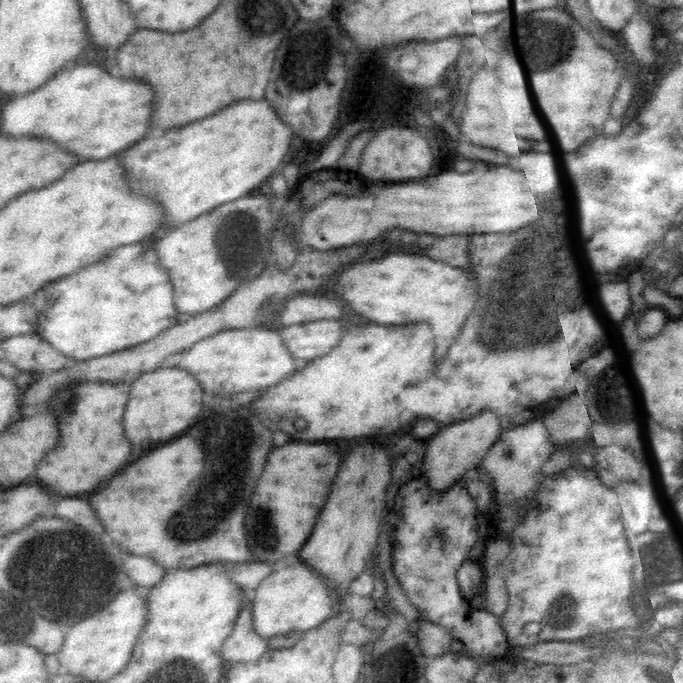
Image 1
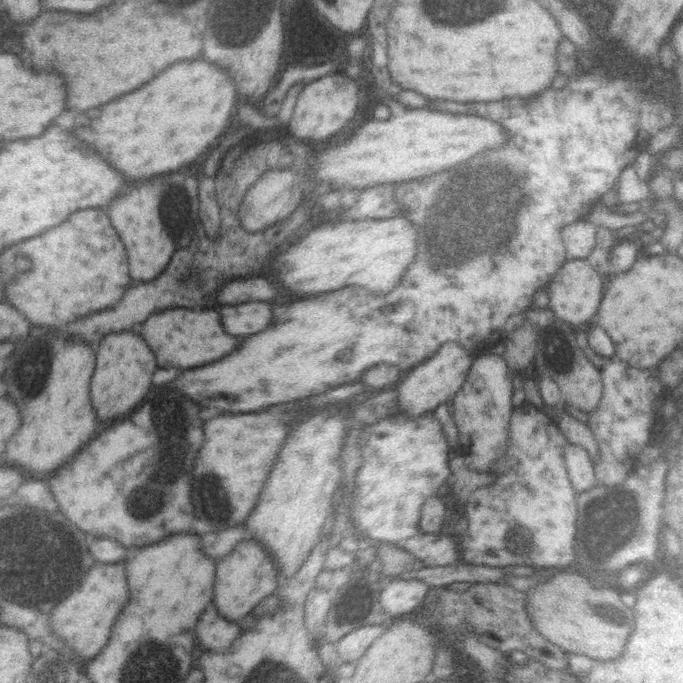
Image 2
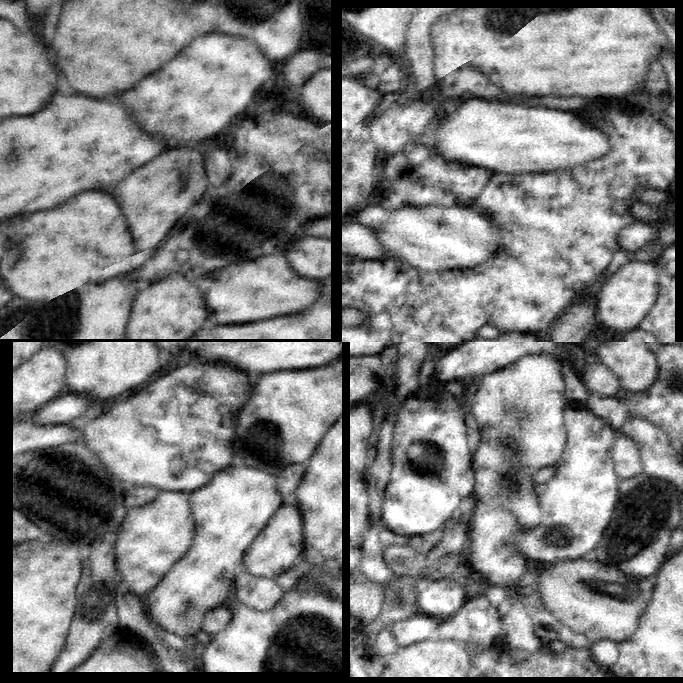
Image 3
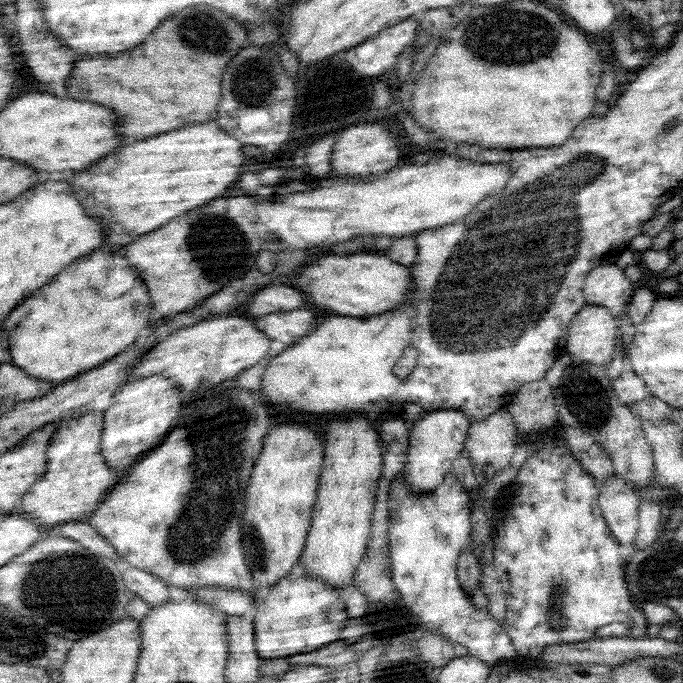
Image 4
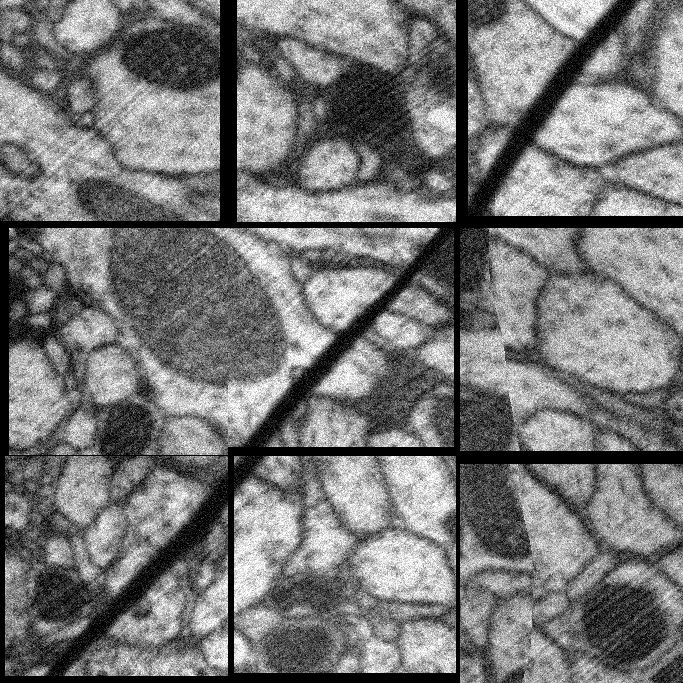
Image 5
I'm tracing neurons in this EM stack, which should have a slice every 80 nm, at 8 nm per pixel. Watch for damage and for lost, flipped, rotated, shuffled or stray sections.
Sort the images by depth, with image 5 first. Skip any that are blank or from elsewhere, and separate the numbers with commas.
5, 4, 1, 2, 3

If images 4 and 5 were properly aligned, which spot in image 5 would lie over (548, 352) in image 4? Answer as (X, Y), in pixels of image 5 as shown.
(160, 386)

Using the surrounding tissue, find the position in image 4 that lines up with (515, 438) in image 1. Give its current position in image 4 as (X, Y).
(491, 423)

